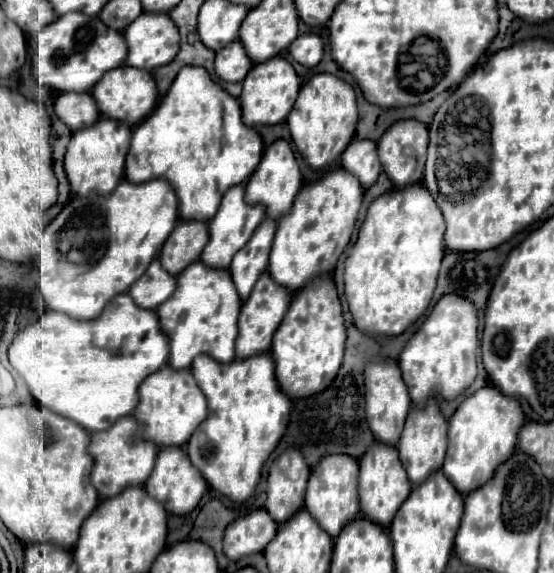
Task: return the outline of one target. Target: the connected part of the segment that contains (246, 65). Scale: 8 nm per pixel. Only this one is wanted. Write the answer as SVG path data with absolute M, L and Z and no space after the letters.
M239 40L231 42L215 56L215 72L225 82L243 82L245 74L251 70L251 60Z

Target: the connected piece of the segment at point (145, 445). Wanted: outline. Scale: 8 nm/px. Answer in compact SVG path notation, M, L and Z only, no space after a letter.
M125 416L125 418L119 418L109 430L91 434L91 446L89 446L89 452L93 456L91 480L93 480L93 486L97 486L97 492L101 498L113 498L129 486L145 484L145 480L149 478L155 466L157 448L145 440L135 442L133 438L137 430L139 426L137 422L133 422L133 416Z

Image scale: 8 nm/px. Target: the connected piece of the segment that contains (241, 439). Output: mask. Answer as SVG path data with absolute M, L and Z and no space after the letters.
M201 354L193 360L191 372L207 398L209 418L187 444L189 460L215 492L233 502L245 502L255 492L263 464L287 430L291 400L279 390L273 360L267 354L233 360L231 364L221 364Z

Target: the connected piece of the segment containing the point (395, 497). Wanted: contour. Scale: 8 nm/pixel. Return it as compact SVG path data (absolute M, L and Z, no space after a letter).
M375 442L363 458L359 458L361 474L359 474L359 498L361 498L361 516L369 518L371 522L377 522L379 526L389 526L393 522L397 510L409 498L411 494L411 482L405 474L405 468L401 466L397 448L385 446L381 442Z

